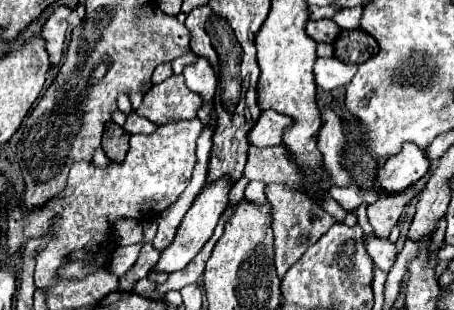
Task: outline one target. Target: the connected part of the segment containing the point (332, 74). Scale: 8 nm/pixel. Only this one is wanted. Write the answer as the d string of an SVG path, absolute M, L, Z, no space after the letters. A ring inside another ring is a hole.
M318 57L314 63L314 81L320 89L332 91L340 85L348 85L356 73L356 65L342 63L336 57Z

